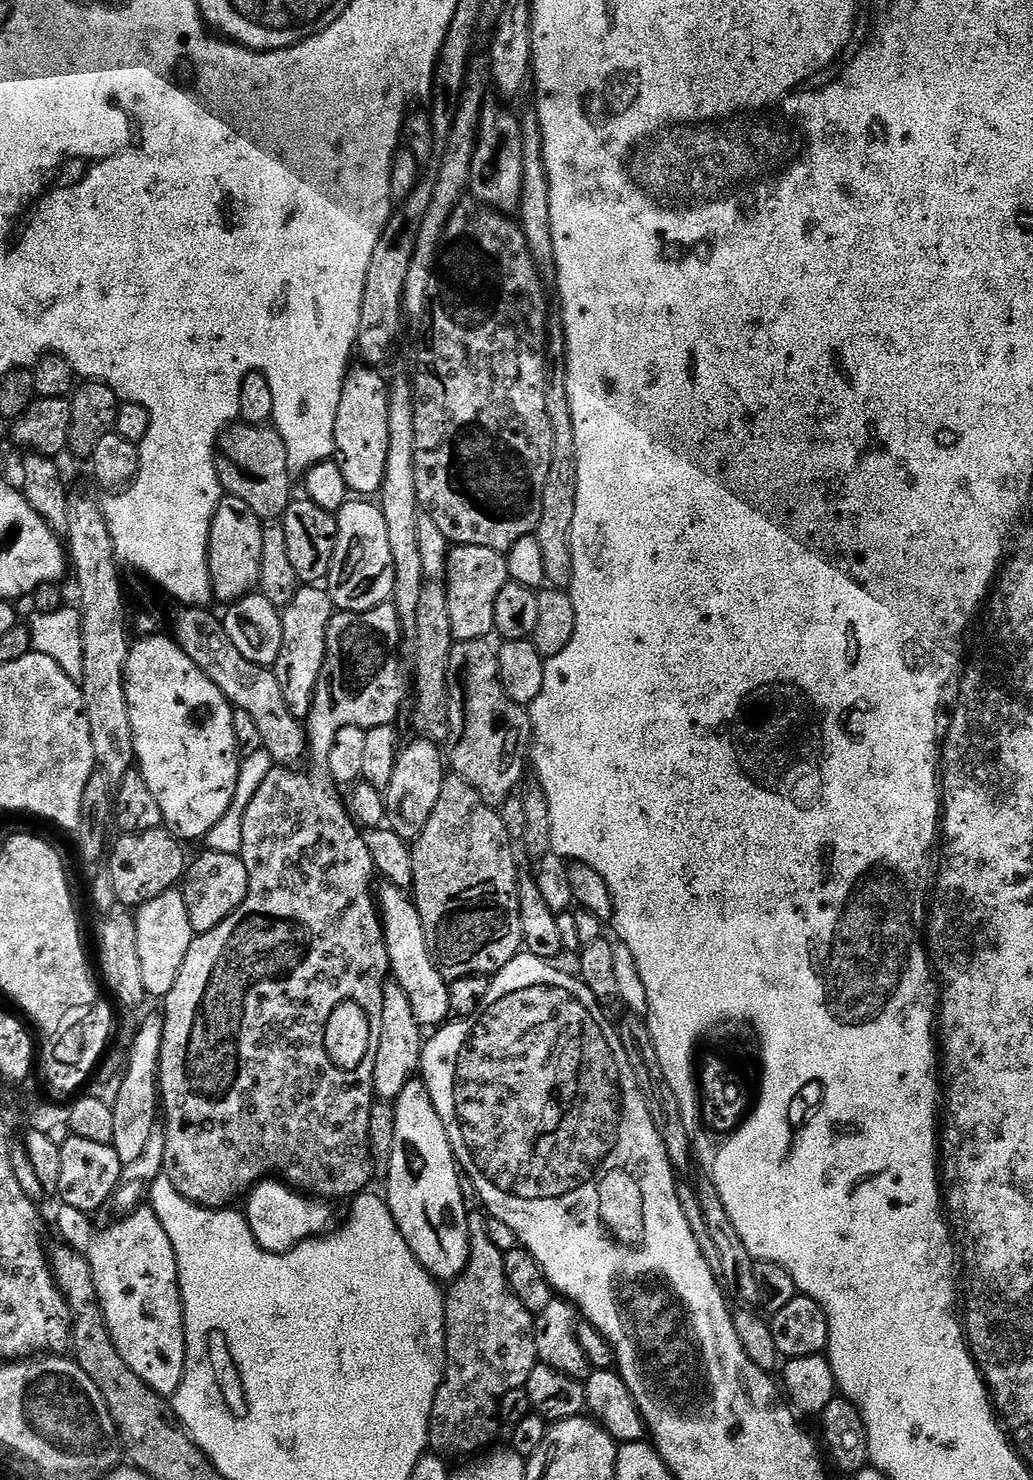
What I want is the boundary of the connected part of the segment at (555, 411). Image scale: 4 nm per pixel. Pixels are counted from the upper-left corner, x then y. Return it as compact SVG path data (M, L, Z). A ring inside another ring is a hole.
M549 376L546 380L546 412L551 420L553 449L551 476L543 488L539 526L534 533L542 551L542 568L545 583L551 588L567 589L572 581L572 550L569 546L569 530L573 524L575 485L564 480L564 474L573 469L573 420L570 414L569 398L562 376Z

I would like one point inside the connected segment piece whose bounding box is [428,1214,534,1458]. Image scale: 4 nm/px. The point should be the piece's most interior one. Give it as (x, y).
(488, 1351)

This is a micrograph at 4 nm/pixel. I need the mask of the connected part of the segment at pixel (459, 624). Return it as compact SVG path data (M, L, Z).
M455 545L447 554L447 572L442 581L444 587L444 600L448 603L446 613L450 616L450 630L452 639L456 642L466 640L482 640L491 637L494 632L494 602L498 590L509 583L508 561L501 553L490 550L486 546Z

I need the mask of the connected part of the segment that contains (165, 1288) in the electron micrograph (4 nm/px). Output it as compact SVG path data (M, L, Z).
M63 1203L58 1208L56 1224L60 1227L61 1234L68 1239L65 1241L77 1250L86 1249L88 1265L96 1287L96 1299L100 1309L104 1311L104 1325L108 1328L116 1353L158 1395L165 1398L175 1397L184 1377L184 1305L180 1302L176 1255L166 1230L152 1213L151 1207L140 1206L129 1211L132 1213L122 1217L117 1224L102 1229L92 1240L92 1228L88 1225L89 1213L79 1212Z

